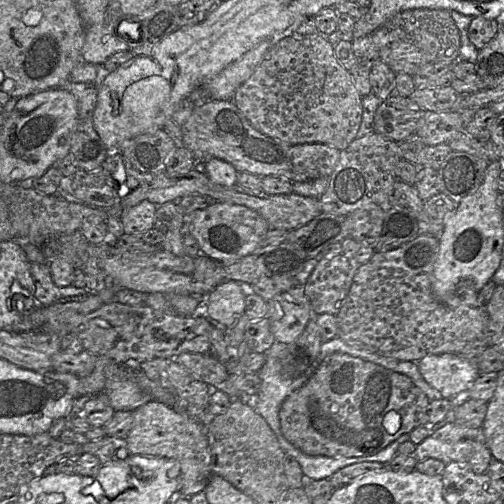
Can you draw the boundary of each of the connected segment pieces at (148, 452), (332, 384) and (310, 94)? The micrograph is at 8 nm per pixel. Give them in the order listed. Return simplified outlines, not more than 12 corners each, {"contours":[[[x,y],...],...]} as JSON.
{"contours":[[[150,400],[133,411],[132,455],[179,462],[180,497],[213,475],[207,428]],[[327,356],[279,410],[311,456],[376,454],[429,422],[408,376]],[[320,34],[286,36],[232,101],[289,144],[342,151],[362,96]]]}

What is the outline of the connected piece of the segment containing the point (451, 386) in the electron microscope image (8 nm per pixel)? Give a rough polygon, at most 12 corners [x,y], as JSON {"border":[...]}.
{"border":[[426,355],[425,381],[449,400],[480,374],[476,358]]}

